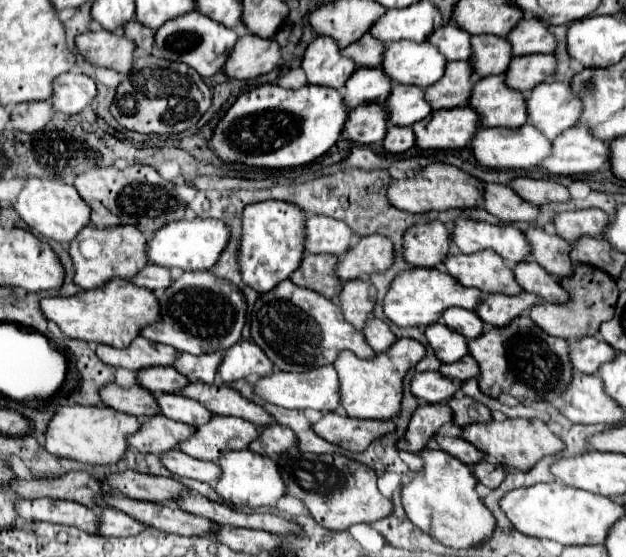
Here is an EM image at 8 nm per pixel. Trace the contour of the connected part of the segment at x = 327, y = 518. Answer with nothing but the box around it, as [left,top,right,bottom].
[277,448,393,530]

